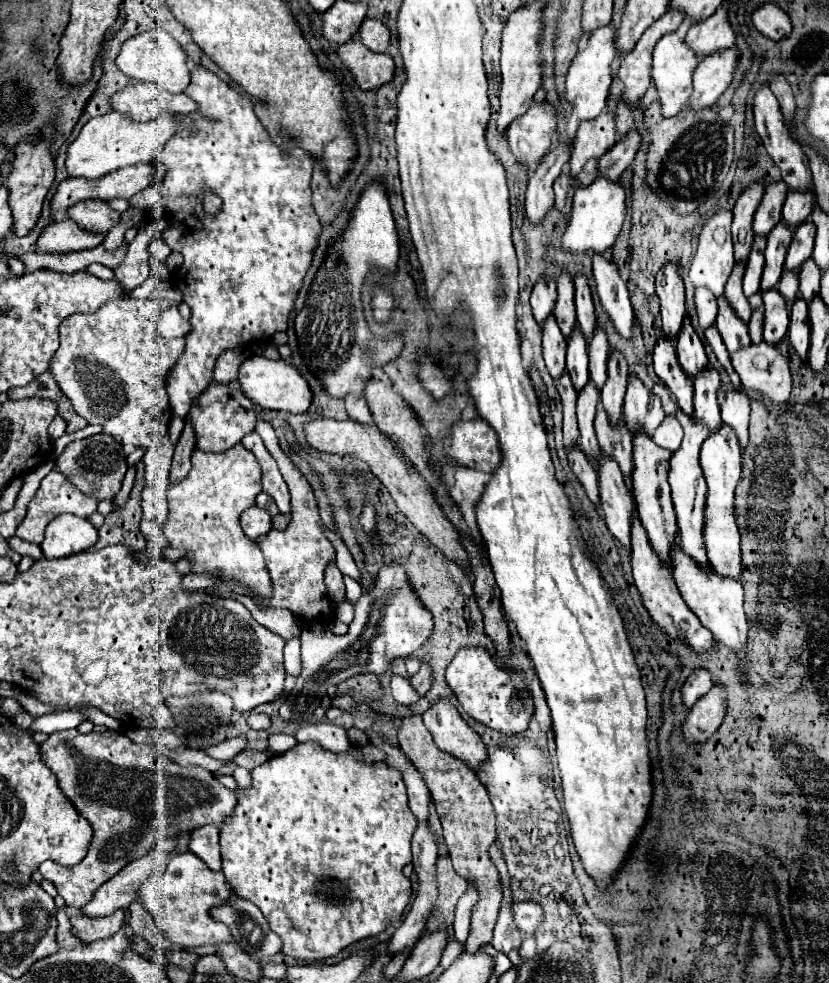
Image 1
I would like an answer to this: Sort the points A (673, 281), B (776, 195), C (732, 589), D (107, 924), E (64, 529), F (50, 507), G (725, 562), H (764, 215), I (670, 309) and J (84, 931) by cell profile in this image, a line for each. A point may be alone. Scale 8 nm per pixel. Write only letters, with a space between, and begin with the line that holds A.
A I
B H
C
D J
E
F
G

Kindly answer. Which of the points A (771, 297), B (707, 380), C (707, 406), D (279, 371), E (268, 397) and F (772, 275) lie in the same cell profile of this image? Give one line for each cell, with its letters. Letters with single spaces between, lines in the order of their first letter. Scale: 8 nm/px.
A
B C
D E
F

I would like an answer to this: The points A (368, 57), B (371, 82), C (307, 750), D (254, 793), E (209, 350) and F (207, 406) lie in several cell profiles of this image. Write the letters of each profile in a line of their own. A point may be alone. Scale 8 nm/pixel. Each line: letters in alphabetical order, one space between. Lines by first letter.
A B
C D
E
F

